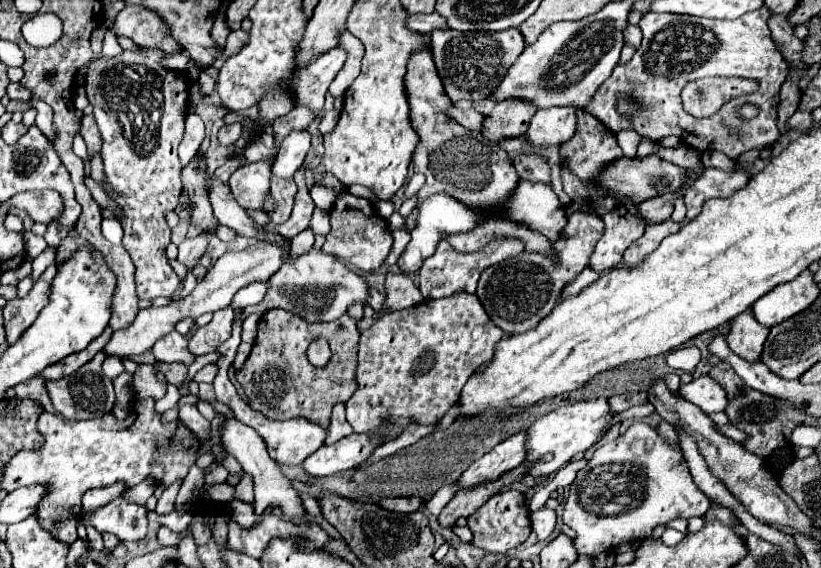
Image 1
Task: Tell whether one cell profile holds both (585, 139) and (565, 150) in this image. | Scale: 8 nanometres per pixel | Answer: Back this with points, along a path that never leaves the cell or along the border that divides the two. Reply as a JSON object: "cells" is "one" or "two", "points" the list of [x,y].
{"cells":"one","points":[[577,139]]}

